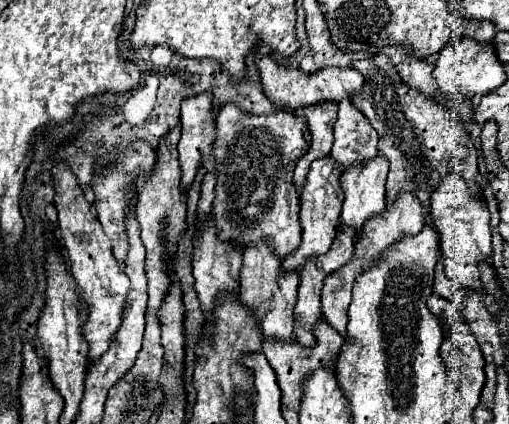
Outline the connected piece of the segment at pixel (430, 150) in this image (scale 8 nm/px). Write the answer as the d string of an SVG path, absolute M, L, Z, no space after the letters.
M378 53L370 59L354 61L354 67L364 77L364 89L354 99L354 103L380 135L378 155L390 163L386 179L386 199L394 201L402 191L412 193L422 203L426 225L436 229L430 195L434 189L438 189L444 175L460 173L470 191L480 191L476 183L478 153L472 139L468 137L456 115L450 113L442 103L436 103L436 99L432 97L422 97L422 93L414 93L414 89L408 89L400 81L386 55Z

